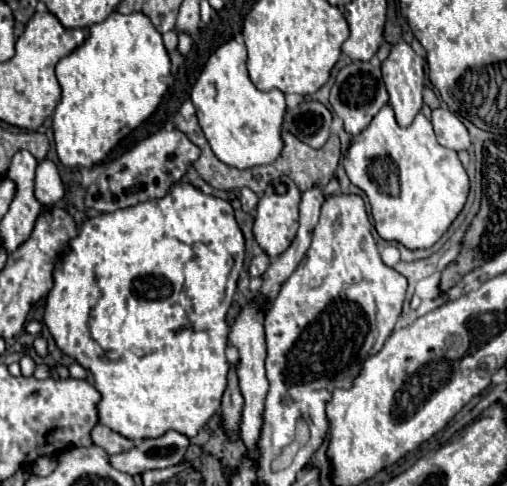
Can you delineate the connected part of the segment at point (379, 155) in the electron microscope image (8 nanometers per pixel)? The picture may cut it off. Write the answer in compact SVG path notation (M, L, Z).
M384 105L372 123L352 139L352 145L348 149L348 155L344 159L346 175L354 185L358 185L370 201L374 227L378 235L386 241L398 241L408 249L428 249L432 247L450 227L450 223L458 217L462 211L466 197L468 197L468 175L462 167L458 155L446 147L442 147L436 141L436 135L432 131L432 123L418 113L412 125L400 127L394 119L392 107Z

